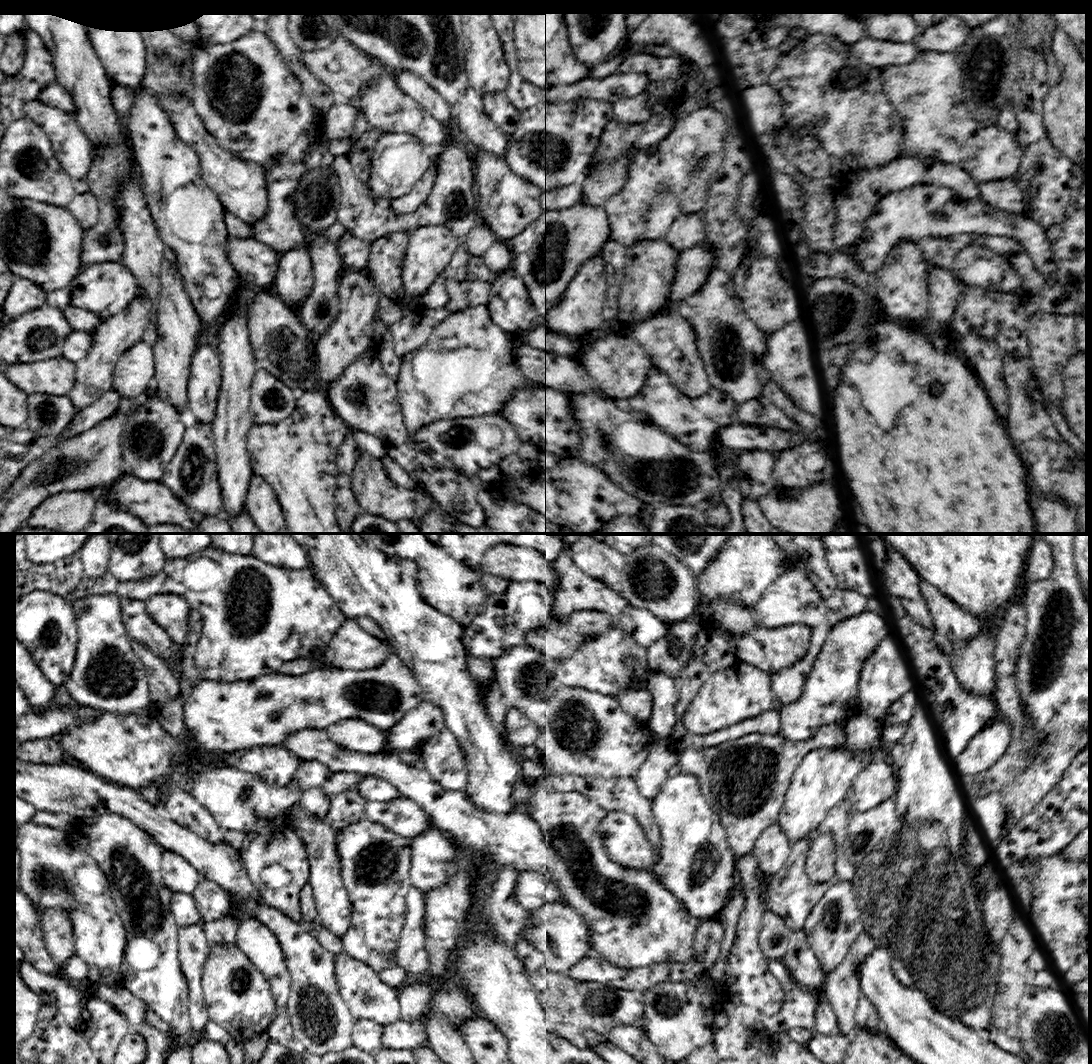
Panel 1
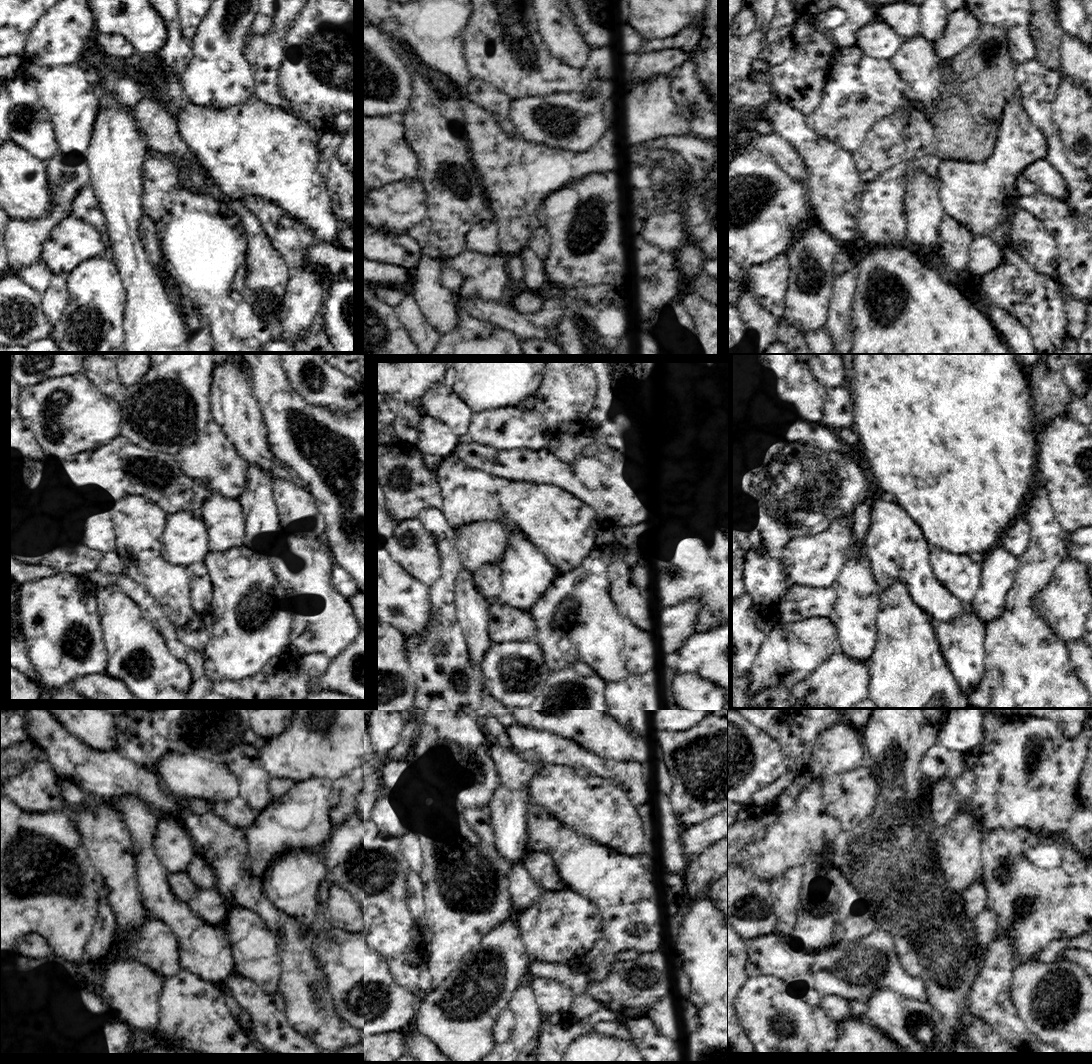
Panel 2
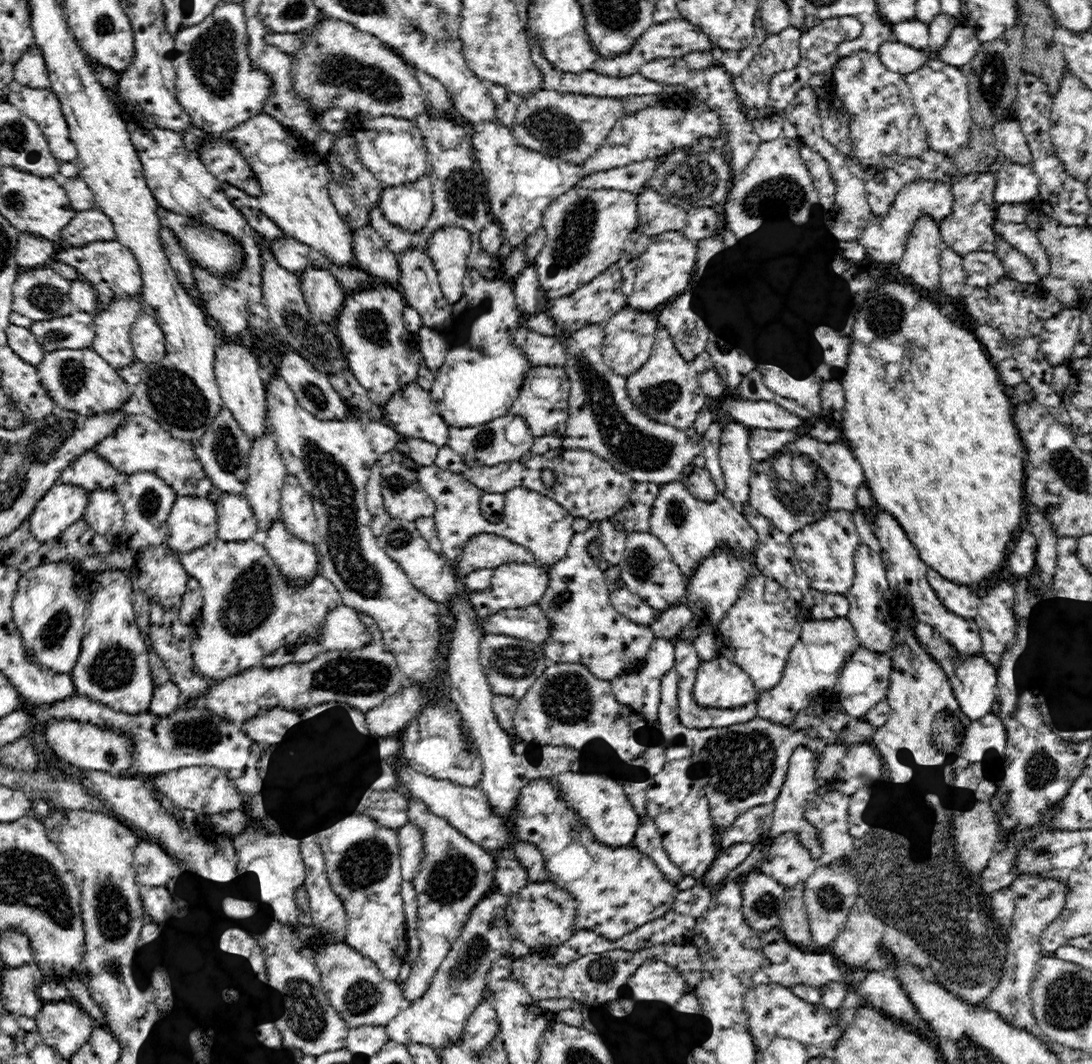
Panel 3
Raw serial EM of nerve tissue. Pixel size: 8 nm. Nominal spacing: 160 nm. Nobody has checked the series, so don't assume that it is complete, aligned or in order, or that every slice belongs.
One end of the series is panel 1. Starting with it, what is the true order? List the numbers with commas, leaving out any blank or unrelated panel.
1, 3, 2

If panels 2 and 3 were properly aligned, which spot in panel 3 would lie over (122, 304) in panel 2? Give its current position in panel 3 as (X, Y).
(149, 290)

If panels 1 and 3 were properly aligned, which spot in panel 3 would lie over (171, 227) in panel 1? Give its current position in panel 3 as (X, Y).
(164, 203)

